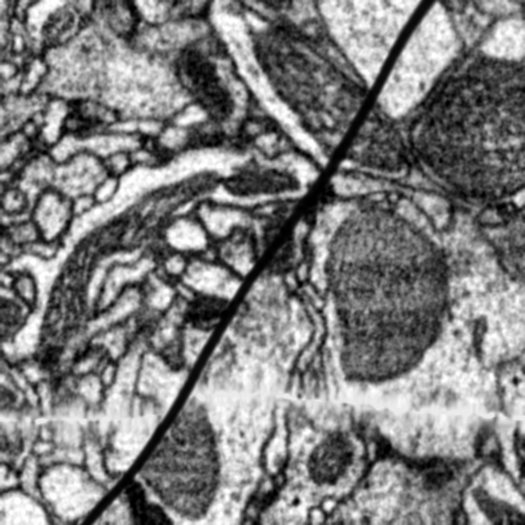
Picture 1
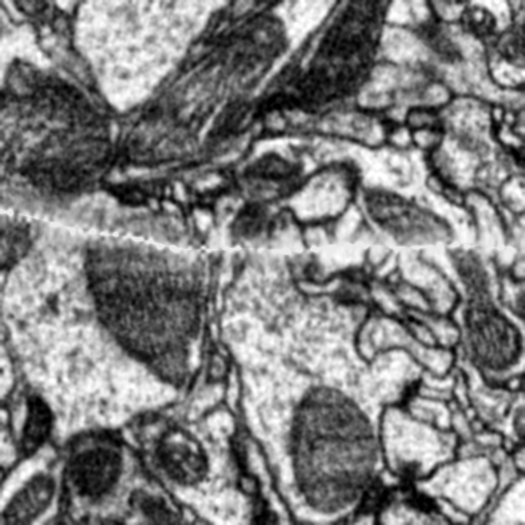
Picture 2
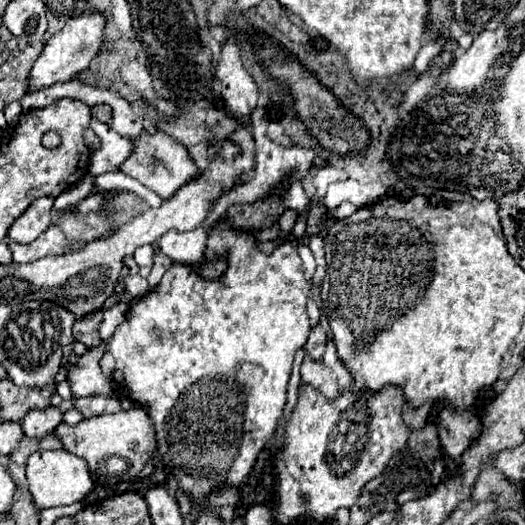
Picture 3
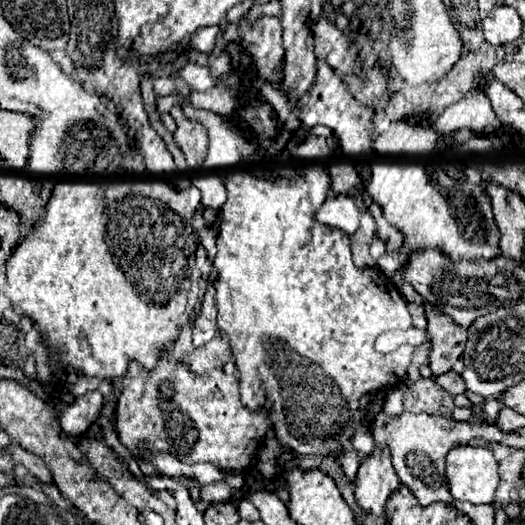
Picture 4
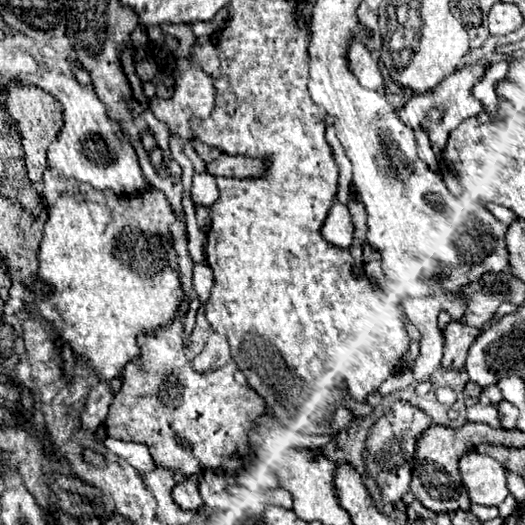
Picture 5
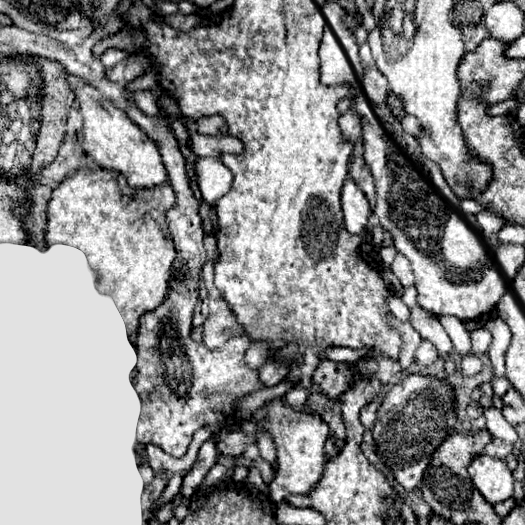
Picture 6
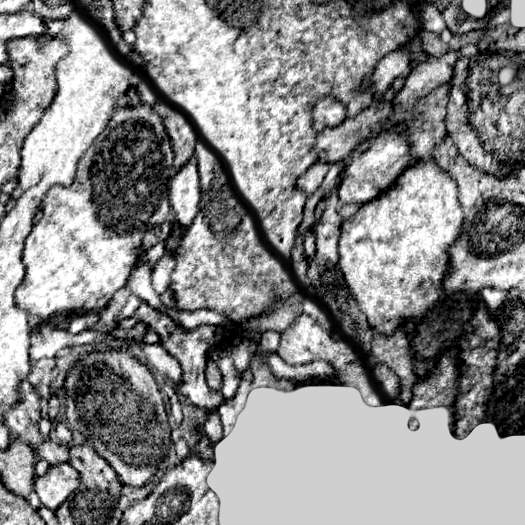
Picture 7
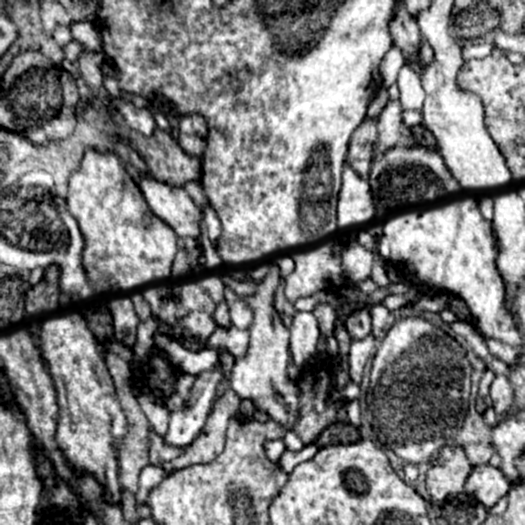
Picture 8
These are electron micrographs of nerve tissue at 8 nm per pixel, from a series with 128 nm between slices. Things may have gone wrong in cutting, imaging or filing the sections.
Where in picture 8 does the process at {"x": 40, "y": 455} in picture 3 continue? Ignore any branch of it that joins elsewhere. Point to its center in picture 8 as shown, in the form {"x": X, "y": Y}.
{"x": 487, "y": 484}

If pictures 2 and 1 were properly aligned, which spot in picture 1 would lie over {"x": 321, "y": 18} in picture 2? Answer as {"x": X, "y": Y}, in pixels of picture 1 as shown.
{"x": 210, "y": 23}

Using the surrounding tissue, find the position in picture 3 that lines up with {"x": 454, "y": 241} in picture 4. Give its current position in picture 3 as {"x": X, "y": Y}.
{"x": 73, "y": 252}

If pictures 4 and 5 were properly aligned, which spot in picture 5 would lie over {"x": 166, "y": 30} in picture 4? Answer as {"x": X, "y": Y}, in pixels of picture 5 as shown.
{"x": 163, "y": 29}

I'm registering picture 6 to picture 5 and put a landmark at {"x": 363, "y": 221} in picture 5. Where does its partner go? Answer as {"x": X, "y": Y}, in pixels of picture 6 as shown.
{"x": 373, "y": 210}

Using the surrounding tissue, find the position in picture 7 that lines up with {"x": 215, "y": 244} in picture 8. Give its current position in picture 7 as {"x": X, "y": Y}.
{"x": 298, "y": 222}

